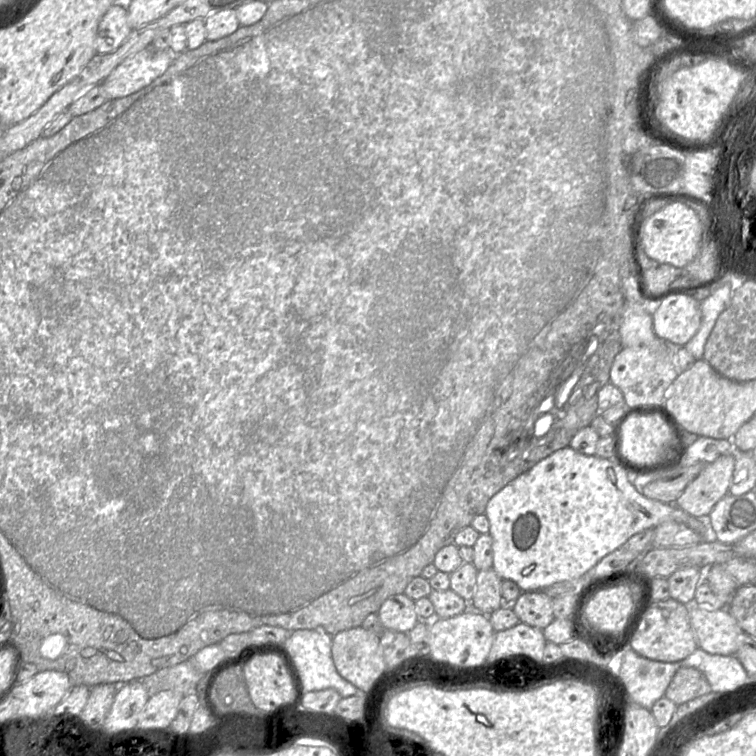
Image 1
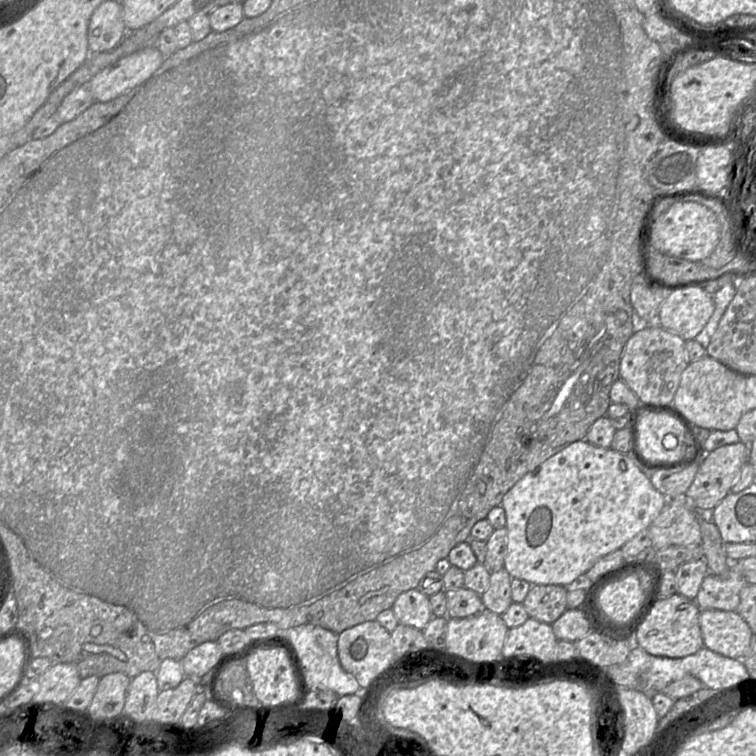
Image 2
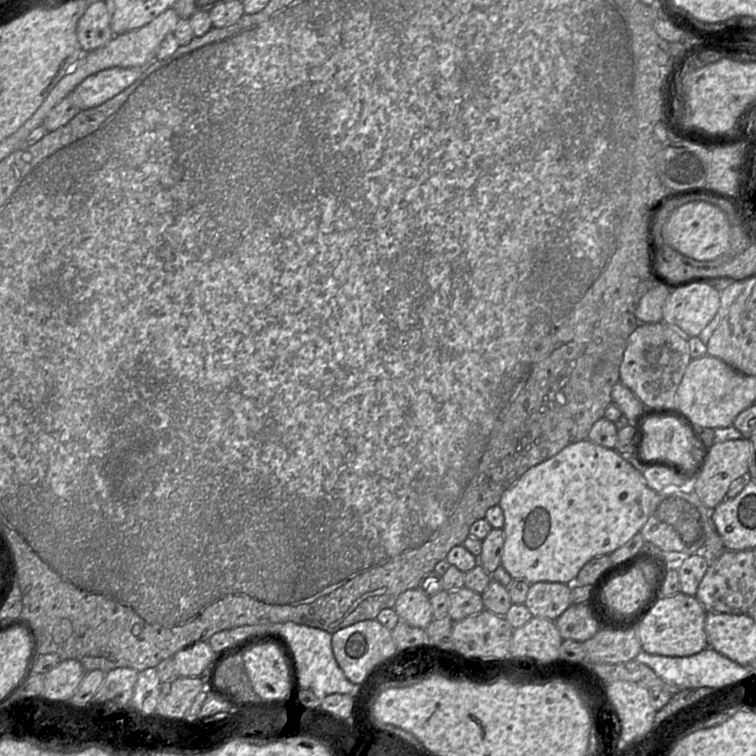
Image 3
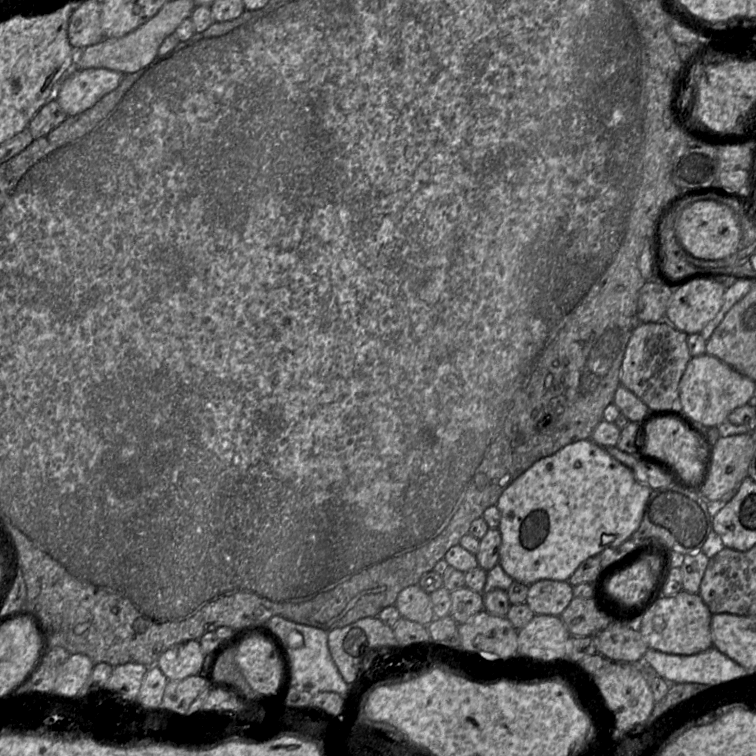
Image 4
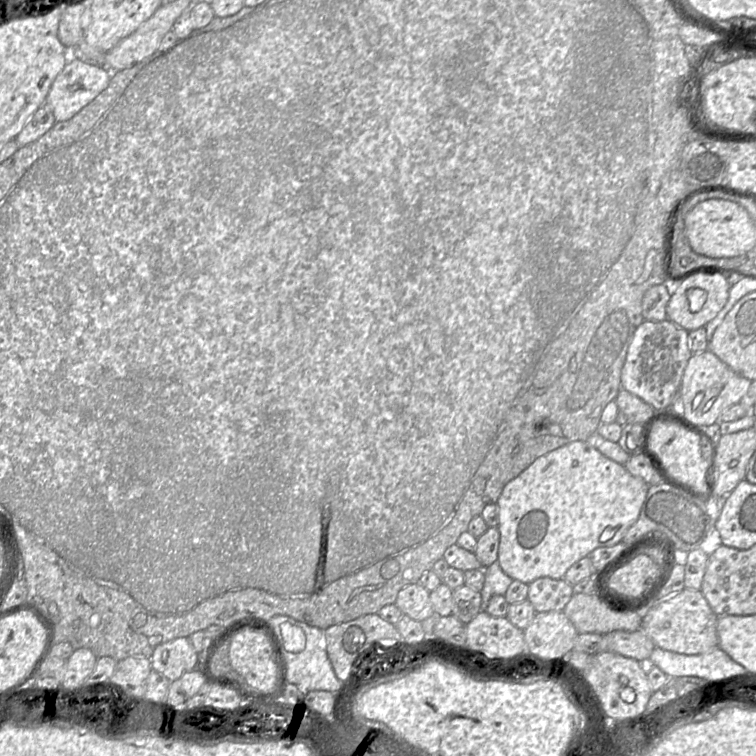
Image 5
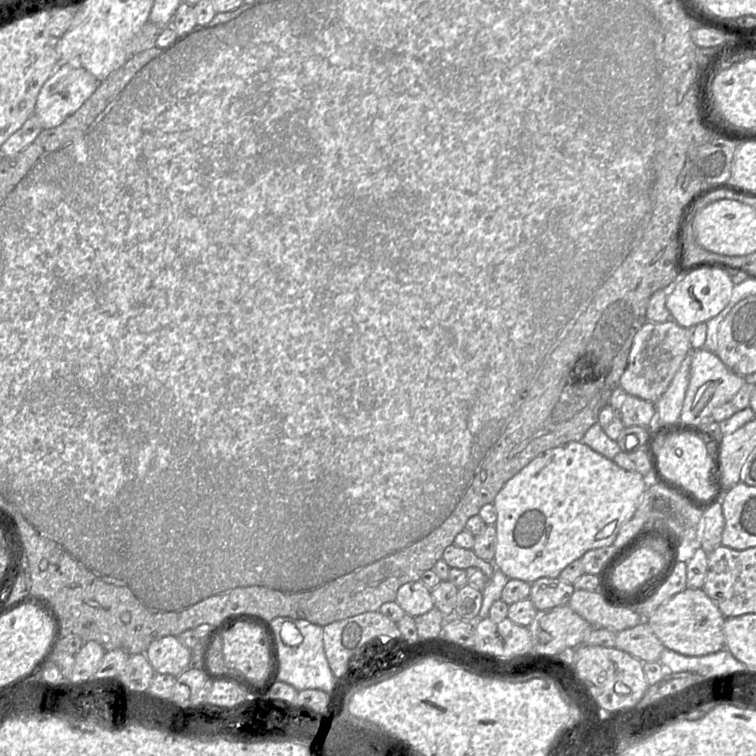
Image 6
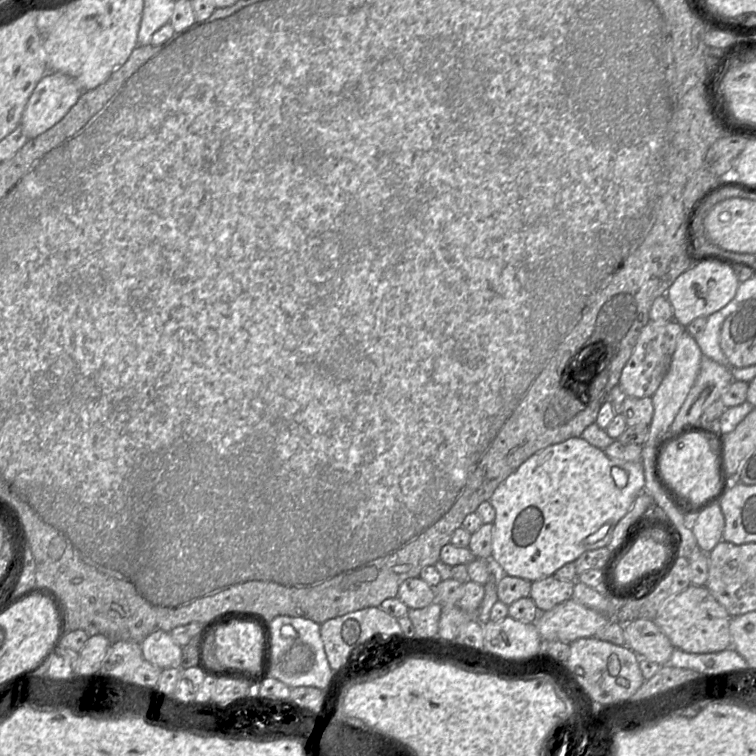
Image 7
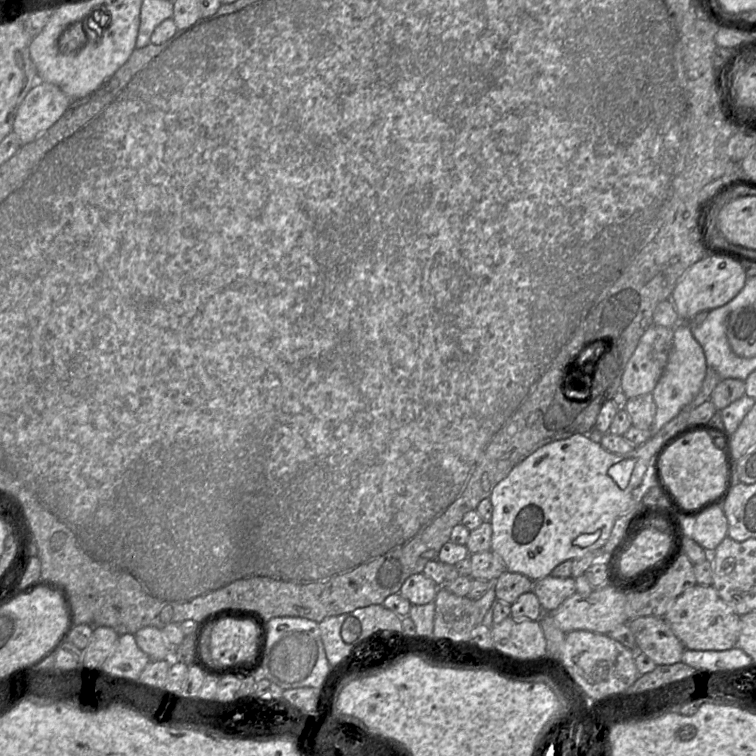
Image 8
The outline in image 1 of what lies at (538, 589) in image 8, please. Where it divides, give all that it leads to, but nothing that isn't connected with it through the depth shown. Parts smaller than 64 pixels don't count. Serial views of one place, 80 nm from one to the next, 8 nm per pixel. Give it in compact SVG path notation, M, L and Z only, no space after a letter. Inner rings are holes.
M544 591L525 592L513 604L520 622L544 630L556 618L554 599Z

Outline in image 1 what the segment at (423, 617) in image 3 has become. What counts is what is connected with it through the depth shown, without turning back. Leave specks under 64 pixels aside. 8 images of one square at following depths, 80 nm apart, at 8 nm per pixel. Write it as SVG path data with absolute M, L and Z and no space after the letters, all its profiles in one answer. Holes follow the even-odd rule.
M406 594L389 597L377 612L387 630L408 633L418 623L415 601Z

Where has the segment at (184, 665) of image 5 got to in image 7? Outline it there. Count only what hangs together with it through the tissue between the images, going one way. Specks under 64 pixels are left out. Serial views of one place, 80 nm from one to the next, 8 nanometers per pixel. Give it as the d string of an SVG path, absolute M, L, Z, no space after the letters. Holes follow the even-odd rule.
M158 630L140 644L143 659L161 670L179 667L182 647L169 633Z

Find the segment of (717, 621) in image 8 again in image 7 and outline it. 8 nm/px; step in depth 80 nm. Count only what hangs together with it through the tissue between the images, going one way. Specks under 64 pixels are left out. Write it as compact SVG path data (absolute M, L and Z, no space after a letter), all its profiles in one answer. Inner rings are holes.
M690 585L672 597L659 611L654 623L667 636L674 649L687 653L708 654L732 647L730 621L732 617L705 586Z

